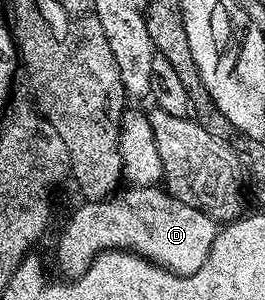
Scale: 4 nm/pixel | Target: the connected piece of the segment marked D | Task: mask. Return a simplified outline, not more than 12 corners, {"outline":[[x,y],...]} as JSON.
{"outline":[[164,187],[81,202],[57,240],[79,277],[114,250],[190,276],[218,221]]}

